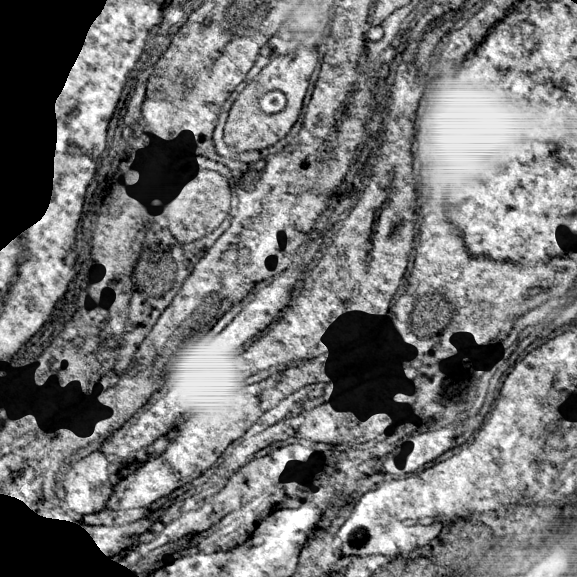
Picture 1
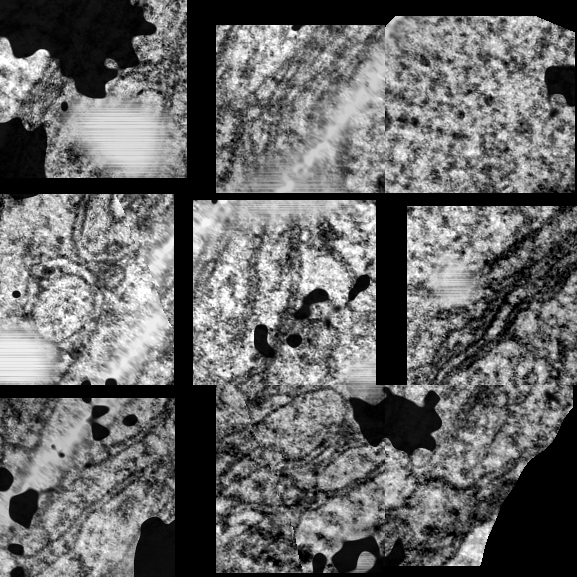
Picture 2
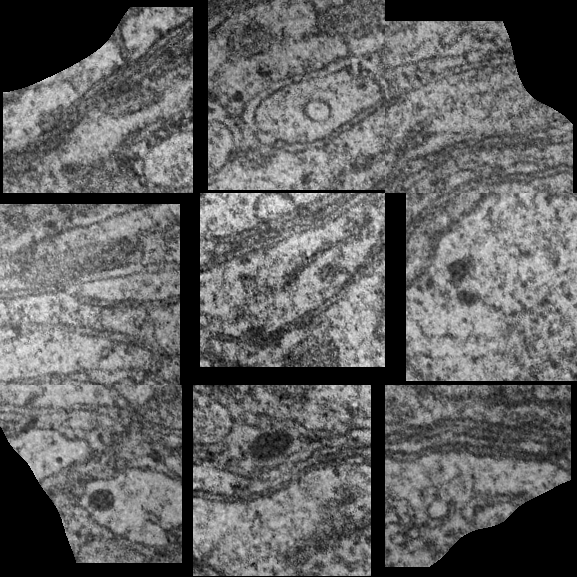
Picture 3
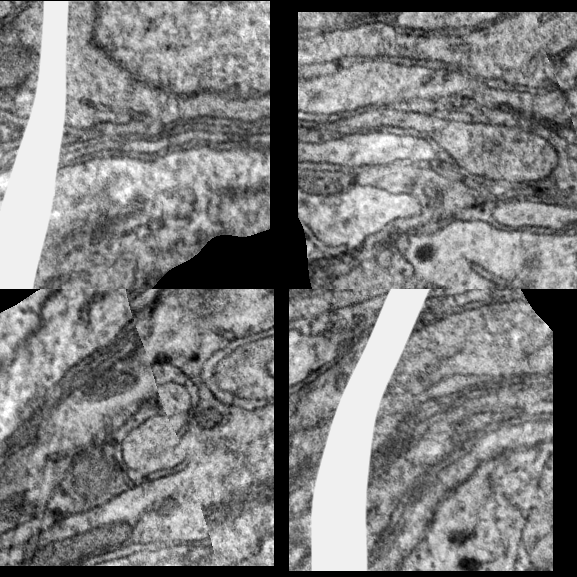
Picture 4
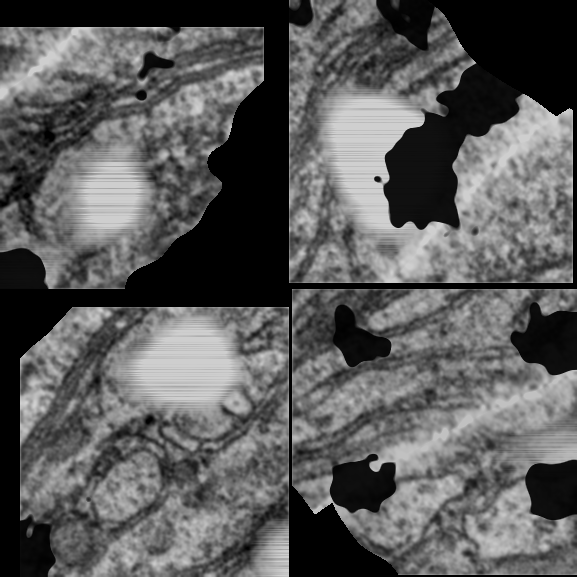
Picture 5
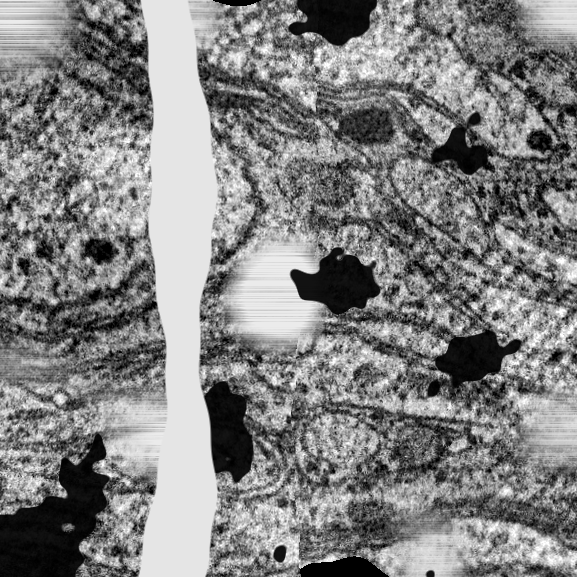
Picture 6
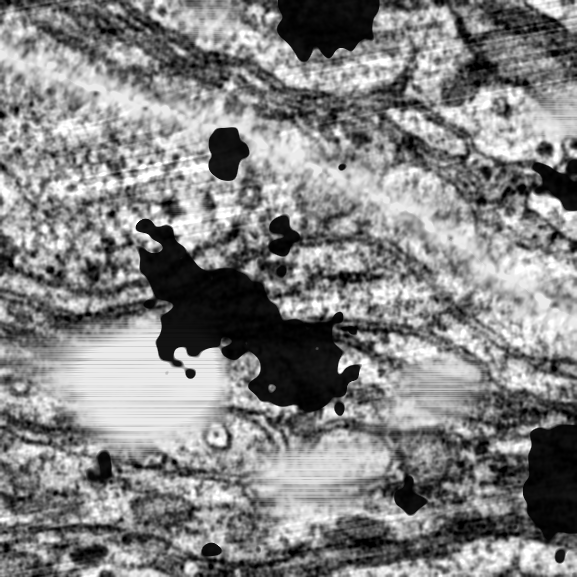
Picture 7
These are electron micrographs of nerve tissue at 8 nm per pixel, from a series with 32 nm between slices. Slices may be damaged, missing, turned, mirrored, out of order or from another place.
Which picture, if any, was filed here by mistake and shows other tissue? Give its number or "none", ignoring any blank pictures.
none

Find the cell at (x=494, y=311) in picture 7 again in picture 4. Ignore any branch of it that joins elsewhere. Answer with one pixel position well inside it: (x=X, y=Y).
(x=354, y=86)

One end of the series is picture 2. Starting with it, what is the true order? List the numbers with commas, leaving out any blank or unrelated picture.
2, 6, 1, 3, 4, 7, 5

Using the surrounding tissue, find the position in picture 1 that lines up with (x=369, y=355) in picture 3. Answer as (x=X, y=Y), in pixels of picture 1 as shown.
(x=476, y=276)

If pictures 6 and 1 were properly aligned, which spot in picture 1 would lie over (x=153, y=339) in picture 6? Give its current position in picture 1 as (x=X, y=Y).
(x=383, y=142)

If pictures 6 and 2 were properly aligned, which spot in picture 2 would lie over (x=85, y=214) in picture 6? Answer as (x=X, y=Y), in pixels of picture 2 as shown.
(x=399, y=177)

